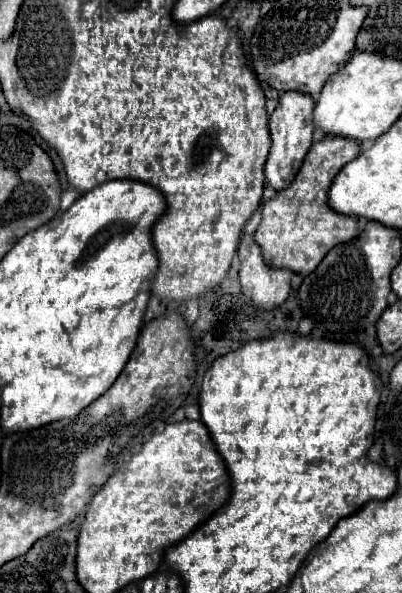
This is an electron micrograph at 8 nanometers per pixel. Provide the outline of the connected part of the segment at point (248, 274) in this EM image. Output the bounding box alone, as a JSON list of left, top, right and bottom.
[239,236,289,310]

